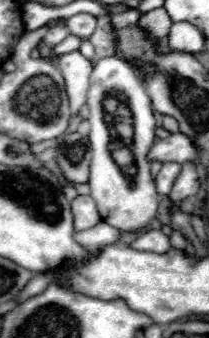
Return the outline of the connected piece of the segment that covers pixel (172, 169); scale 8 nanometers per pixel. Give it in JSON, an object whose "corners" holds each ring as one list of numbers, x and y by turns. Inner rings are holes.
{"corners":[[163,163,159,175,157,175,157,193,159,195,169,195,173,183,177,181,181,173,181,165,179,163]]}

